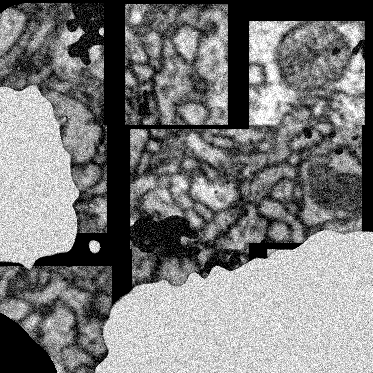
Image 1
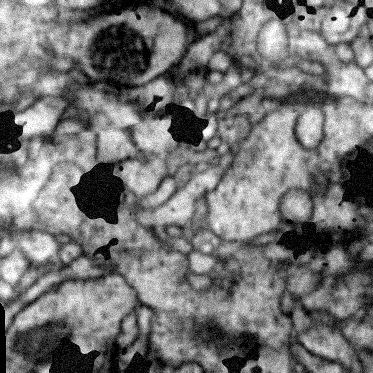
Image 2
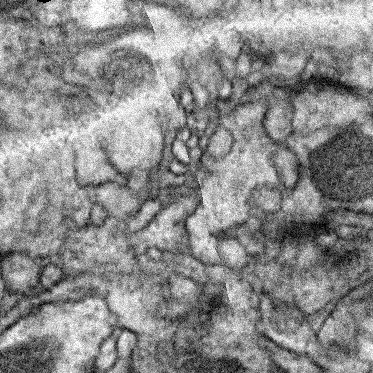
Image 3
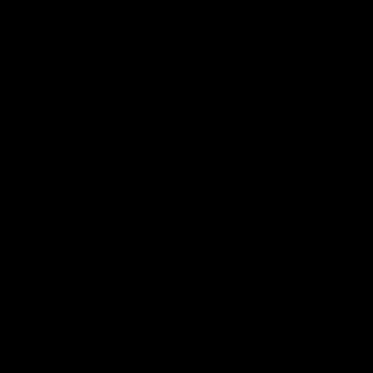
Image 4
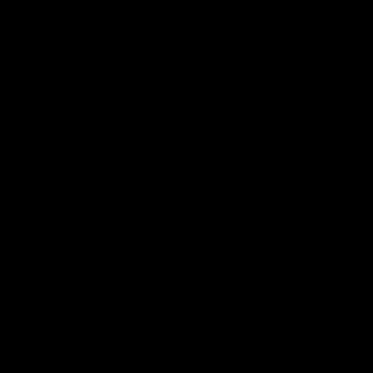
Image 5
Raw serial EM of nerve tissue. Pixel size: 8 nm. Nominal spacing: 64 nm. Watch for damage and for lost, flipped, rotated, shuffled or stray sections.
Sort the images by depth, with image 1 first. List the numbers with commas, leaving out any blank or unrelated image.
1, 3, 2

